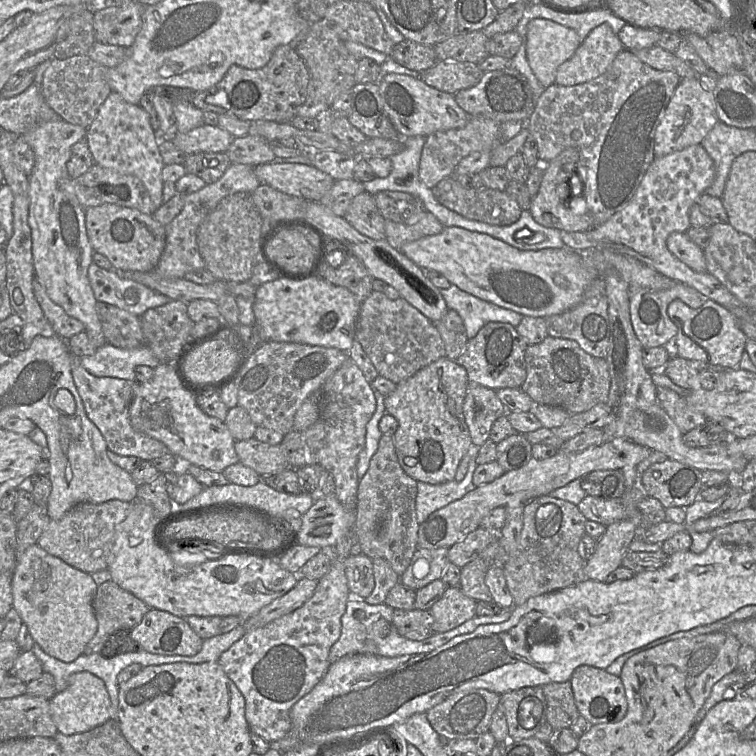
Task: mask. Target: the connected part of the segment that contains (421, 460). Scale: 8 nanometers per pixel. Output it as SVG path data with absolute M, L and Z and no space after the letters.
M441 357L421 368L385 396L386 413L394 416L398 427L393 443L404 472L417 482L440 484L455 478L461 459L471 447L471 438L463 414L468 387L466 369L455 360Z

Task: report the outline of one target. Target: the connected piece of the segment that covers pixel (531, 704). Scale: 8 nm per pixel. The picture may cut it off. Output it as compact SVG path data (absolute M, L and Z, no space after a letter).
M541 686L523 687L500 695L509 741L533 737L547 722L547 704Z

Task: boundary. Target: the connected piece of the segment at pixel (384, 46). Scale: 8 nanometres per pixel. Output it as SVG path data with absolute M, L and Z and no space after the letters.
M337 1L328 6L324 18L334 24L334 30L343 41L357 42L391 56L395 44L388 37L382 21L370 2Z

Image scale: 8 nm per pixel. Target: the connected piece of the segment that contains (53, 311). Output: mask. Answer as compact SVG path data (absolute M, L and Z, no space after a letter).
M36 277L33 279L33 291L56 335L67 341L72 336L85 331L85 326L81 321L69 316L61 306L49 298L45 288Z

